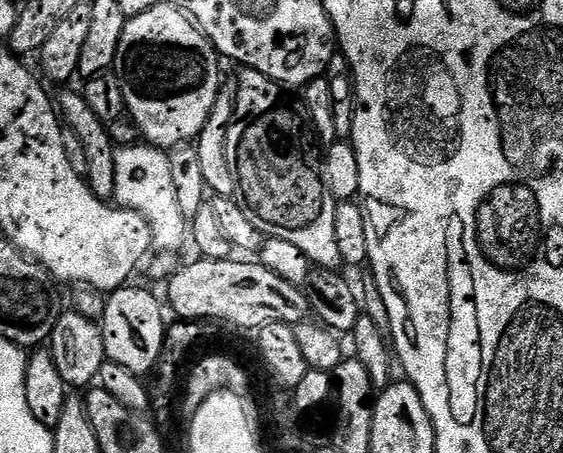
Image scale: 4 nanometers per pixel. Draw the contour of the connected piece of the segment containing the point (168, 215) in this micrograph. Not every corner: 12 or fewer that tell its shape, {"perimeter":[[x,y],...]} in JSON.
{"perimeter":[[117,148],[114,201],[146,219],[159,252],[179,254],[190,221],[165,150]]}

